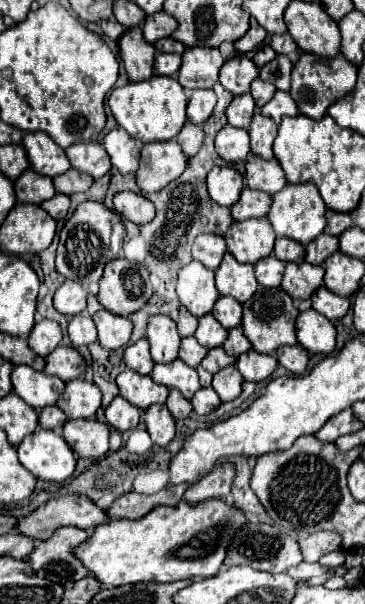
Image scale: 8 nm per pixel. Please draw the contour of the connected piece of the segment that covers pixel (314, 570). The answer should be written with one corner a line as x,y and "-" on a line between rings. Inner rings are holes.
300,562
296,568
286,570
286,574
290,574
296,580
310,580
310,578
322,576
326,572
328,572
328,568
322,568
320,564
306,564
306,562

